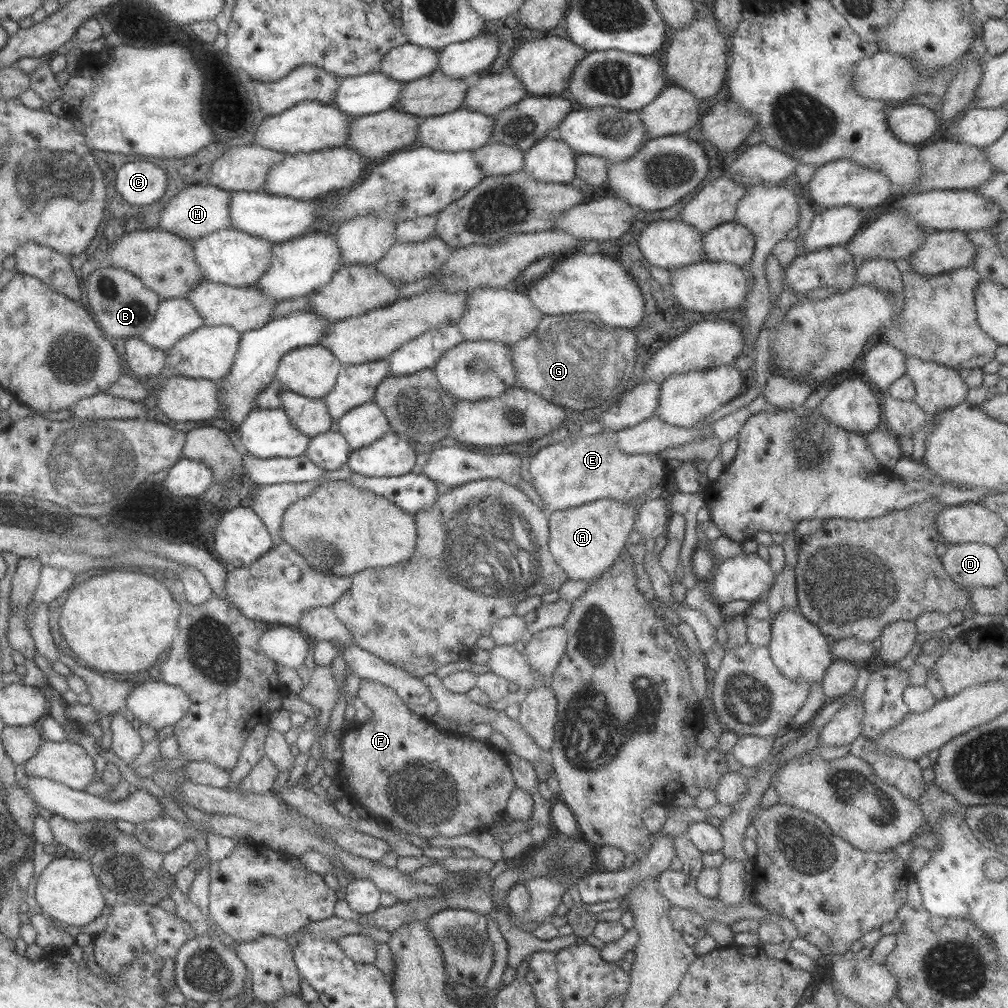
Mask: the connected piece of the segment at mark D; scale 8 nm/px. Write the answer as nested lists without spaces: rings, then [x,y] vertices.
[[[962,542],[946,544],[945,553],[940,557],[944,571],[951,577],[953,583],[974,586],[995,586],[1007,578],[1002,562],[994,547],[978,542]]]

